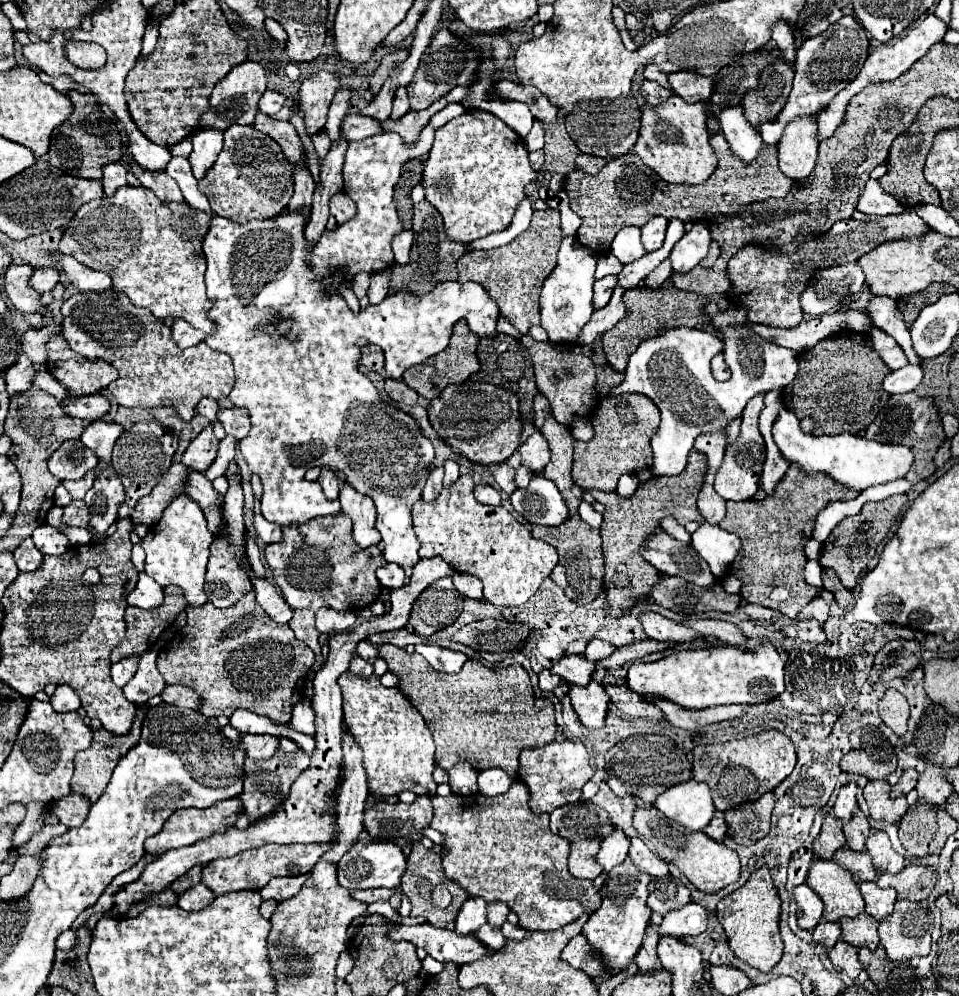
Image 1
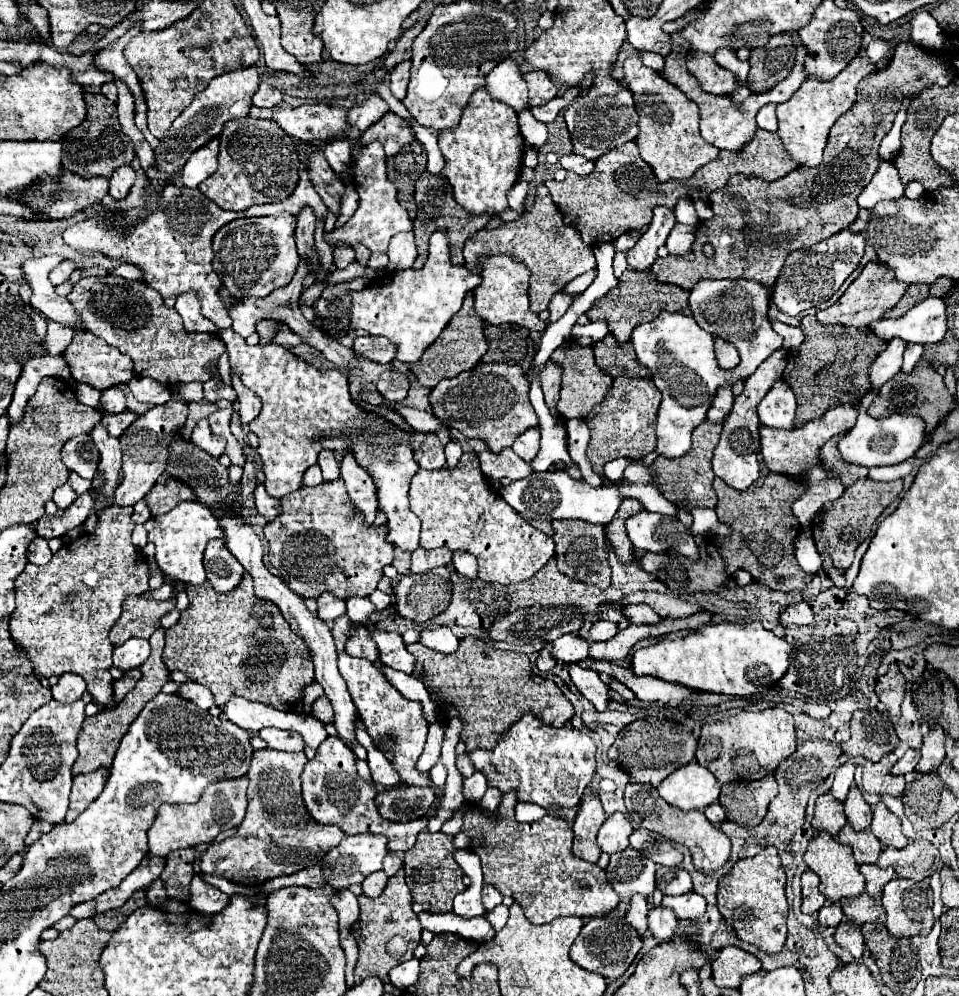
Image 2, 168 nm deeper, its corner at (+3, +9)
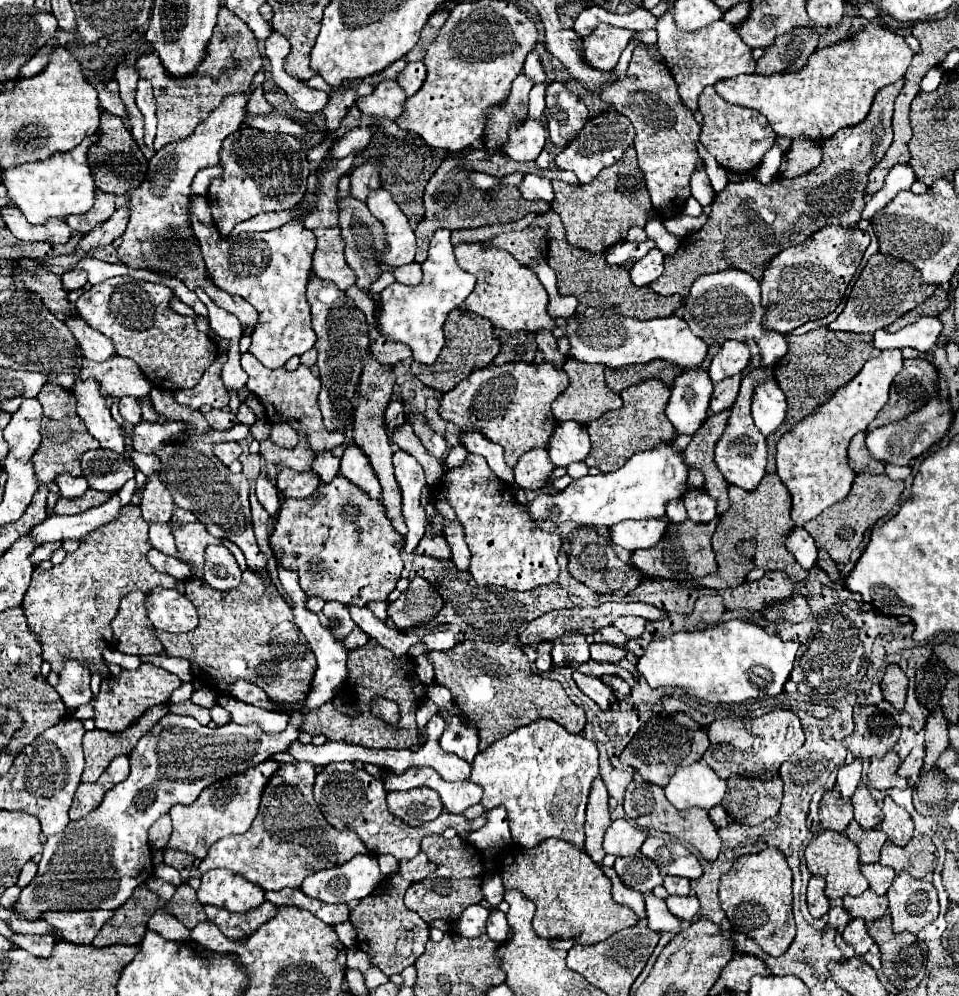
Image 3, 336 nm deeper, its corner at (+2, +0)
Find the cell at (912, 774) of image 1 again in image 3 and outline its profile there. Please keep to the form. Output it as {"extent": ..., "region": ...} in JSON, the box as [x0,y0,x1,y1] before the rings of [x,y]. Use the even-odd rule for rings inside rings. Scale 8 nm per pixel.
{"extent":[897,747,925,779],"region":[[[915,747],[915,749],[903,759],[903,763],[901,763],[901,767],[899,767],[897,773],[899,773],[901,777],[907,777],[907,779],[919,775],[919,771],[921,771],[921,767],[923,767],[923,757],[925,757],[925,747]]]}

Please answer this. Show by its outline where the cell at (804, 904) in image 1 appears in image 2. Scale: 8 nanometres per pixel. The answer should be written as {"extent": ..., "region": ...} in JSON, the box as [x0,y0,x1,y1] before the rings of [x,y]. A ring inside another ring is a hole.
{"extent":[800,870,826,914],"region":[[[806,870],[800,878],[800,884],[802,884],[802,912],[804,914],[818,912],[826,902],[826,898],[818,890],[818,876],[812,870]]]}

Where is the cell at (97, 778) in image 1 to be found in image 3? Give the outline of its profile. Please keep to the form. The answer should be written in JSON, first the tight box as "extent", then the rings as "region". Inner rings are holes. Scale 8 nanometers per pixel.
{"extent":[83,705,169,781],"region":[[[157,705],[151,707],[149,711],[143,713],[143,717],[131,725],[123,733],[109,733],[101,729],[87,731],[83,737],[83,749],[85,749],[85,771],[83,771],[83,781],[95,781],[115,759],[117,755],[127,755],[133,751],[135,743],[169,711],[167,705]]]}

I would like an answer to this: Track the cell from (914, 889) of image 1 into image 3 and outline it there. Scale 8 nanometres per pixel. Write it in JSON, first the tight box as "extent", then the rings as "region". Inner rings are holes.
{"extent":[881,835,937,877],"region":[[[915,835],[905,847],[897,847],[887,841],[881,849],[881,865],[893,867],[899,871],[911,871],[915,877],[925,877],[935,871],[937,865],[937,849],[927,835]]]}

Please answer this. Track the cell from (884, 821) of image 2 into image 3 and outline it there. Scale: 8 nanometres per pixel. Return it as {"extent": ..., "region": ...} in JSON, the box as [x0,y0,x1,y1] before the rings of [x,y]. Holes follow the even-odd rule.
{"extent":[881,797,913,847],"region":[[[885,797],[883,813],[885,813],[885,819],[881,823],[881,829],[887,833],[887,837],[893,843],[897,843],[901,847],[907,845],[911,835],[913,835],[913,819],[911,819],[911,815],[901,805],[897,805],[891,797]]]}

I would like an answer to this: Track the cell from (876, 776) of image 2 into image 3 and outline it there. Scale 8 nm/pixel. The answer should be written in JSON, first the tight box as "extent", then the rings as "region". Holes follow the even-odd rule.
{"extent":[867,749,907,791],"region":[[[893,749],[889,753],[885,753],[881,759],[873,757],[871,765],[869,765],[869,773],[867,773],[869,785],[875,787],[875,789],[881,789],[881,791],[891,789],[891,787],[905,789],[907,787],[907,779],[897,775],[897,767],[899,765],[901,765],[901,759]]]}

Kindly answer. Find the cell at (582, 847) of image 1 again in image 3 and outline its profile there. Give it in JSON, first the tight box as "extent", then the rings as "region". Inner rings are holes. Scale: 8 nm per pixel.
{"extent":[585,777,611,863],"region":[[[597,777],[591,785],[589,803],[587,803],[587,821],[585,821],[585,851],[595,863],[601,863],[605,857],[603,835],[611,825],[607,799],[609,799],[607,787],[603,779]]]}

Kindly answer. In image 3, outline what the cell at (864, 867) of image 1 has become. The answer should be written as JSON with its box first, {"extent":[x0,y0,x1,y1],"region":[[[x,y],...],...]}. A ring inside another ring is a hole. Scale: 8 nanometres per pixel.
{"extent":[845,819,887,863],"region":[[[853,819],[849,827],[845,829],[845,835],[859,847],[861,863],[877,863],[879,861],[879,851],[883,843],[887,841],[887,835],[881,829],[861,829],[861,825]]]}

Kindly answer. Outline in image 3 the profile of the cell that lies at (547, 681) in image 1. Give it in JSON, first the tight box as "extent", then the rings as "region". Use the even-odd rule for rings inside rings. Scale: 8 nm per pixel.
{"extent":[535,641,553,671],"region":[[[545,641],[545,643],[537,645],[537,661],[535,661],[535,665],[537,665],[539,671],[551,671],[551,667],[553,667],[551,649],[553,649],[551,641]]]}

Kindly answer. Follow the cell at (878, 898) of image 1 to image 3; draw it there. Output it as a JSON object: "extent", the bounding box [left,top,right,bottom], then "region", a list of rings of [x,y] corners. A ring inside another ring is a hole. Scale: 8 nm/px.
{"extent":[861,863,895,895],"region":[[[881,863],[861,865],[861,871],[863,871],[863,875],[869,879],[871,889],[873,889],[877,895],[885,895],[887,889],[891,887],[891,883],[893,883],[893,877],[895,877],[895,871],[889,869],[889,867],[883,867]]]}

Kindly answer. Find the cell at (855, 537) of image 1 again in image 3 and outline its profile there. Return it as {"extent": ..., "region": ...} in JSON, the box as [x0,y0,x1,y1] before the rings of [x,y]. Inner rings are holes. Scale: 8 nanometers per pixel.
{"extent":[805,473,905,563],"region":[[[873,473],[855,475],[849,497],[845,497],[841,503],[835,503],[833,507],[827,507],[821,515],[817,515],[809,523],[805,523],[805,529],[815,539],[815,545],[819,549],[825,549],[835,563],[847,563],[851,551],[859,547],[863,533],[895,507],[903,489],[905,489],[903,481],[891,481],[885,473],[881,473],[881,475],[873,475]]]}

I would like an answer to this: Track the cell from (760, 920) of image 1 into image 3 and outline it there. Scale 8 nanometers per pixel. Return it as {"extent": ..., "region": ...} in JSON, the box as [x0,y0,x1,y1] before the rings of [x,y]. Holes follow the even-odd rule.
{"extent":[719,847,795,957],"region":[[[767,847],[759,853],[749,853],[735,859],[733,867],[721,877],[719,883],[721,907],[727,913],[731,925],[751,937],[757,945],[763,947],[765,953],[773,957],[781,957],[795,937],[791,883],[793,873],[787,865],[785,855],[777,847]]]}

